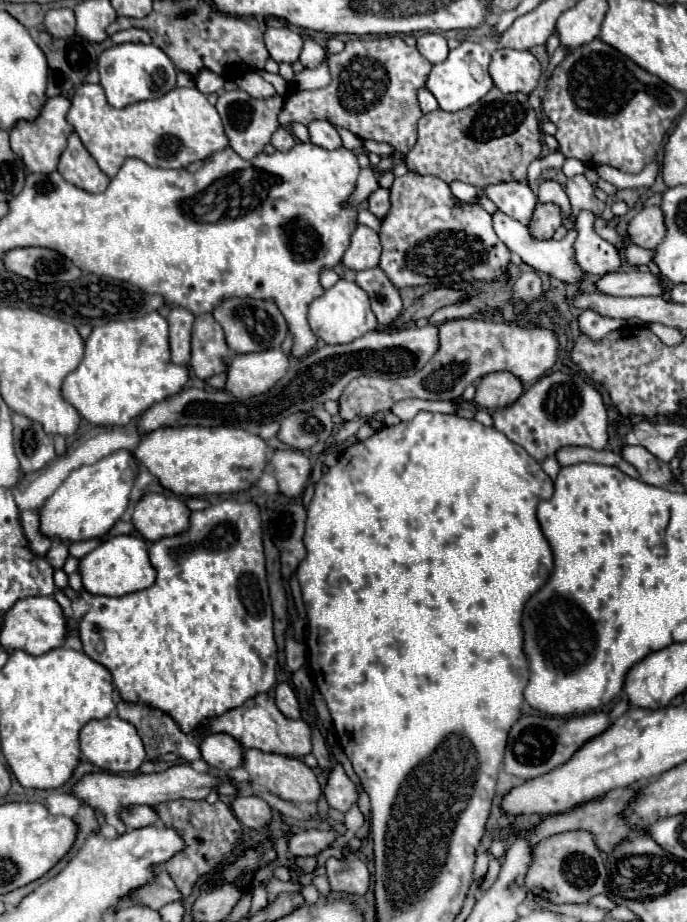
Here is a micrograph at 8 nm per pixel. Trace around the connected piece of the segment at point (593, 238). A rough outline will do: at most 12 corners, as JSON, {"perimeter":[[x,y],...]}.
{"perimeter":[[594,214],[576,220],[578,264],[588,274],[620,270],[622,254],[594,232]]}

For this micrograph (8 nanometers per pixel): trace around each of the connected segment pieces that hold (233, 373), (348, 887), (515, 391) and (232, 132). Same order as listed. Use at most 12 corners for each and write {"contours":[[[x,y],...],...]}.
{"contours":[[[282,350],[232,354],[226,390],[268,392],[286,370]],[[352,856],[326,862],[334,892],[366,894],[370,872]],[[512,372],[478,380],[476,402],[488,410],[510,406],[524,392]],[[220,92],[216,110],[242,158],[278,130],[284,98]]]}

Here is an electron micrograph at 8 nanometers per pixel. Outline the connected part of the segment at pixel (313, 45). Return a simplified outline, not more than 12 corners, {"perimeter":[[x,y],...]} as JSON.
{"perimeter":[[312,38],[304,40],[300,62],[316,68],[326,60],[326,50]]}

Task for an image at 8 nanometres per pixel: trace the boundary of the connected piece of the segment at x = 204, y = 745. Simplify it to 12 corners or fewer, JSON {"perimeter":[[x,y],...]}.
{"perimeter":[[206,734],[202,758],[222,772],[242,766],[244,750],[230,734]]}

